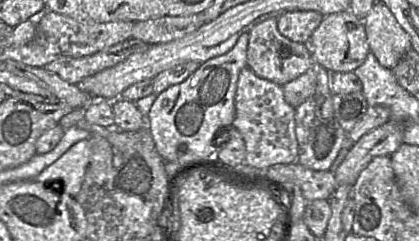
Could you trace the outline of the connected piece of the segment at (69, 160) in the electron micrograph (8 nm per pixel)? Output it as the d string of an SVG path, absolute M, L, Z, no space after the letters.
M83 139L72 145L60 158L45 168L33 180L26 181L39 183L61 181L64 193L75 197L81 190L90 158L90 139Z

